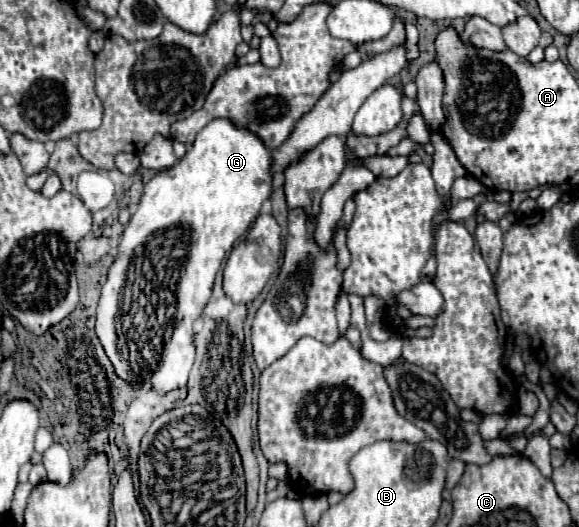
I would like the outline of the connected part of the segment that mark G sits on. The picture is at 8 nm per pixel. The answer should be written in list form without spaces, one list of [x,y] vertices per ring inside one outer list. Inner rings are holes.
[[[213,119],[209,125],[205,125],[199,133],[197,133],[197,139],[195,143],[187,149],[185,157],[179,159],[171,169],[165,169],[165,171],[159,171],[147,185],[145,185],[145,191],[143,191],[143,197],[139,201],[139,207],[137,211],[133,213],[127,229],[123,231],[123,239],[121,239],[121,245],[119,245],[119,251],[121,255],[115,259],[115,263],[111,265],[109,269],[109,275],[107,275],[107,281],[103,285],[103,291],[101,291],[101,301],[99,301],[99,307],[97,307],[97,337],[107,353],[107,357],[111,359],[113,367],[115,367],[115,373],[127,381],[127,373],[131,373],[131,381],[133,385],[141,385],[143,381],[151,381],[153,389],[157,389],[159,393],[167,393],[171,389],[177,389],[181,385],[187,383],[187,377],[189,377],[189,371],[191,371],[191,365],[193,365],[193,359],[195,359],[195,347],[193,347],[193,321],[201,317],[203,313],[203,307],[207,305],[207,301],[211,299],[211,289],[213,289],[213,281],[215,281],[215,275],[217,271],[221,269],[225,257],[229,255],[229,251],[233,249],[233,245],[249,231],[249,227],[253,225],[253,221],[257,219],[259,211],[261,211],[261,205],[271,197],[273,193],[273,173],[271,173],[271,165],[273,165],[273,155],[271,155],[271,149],[263,143],[261,137],[257,137],[255,133],[251,133],[249,129],[243,129],[243,127],[235,127],[231,123],[231,119]]]

